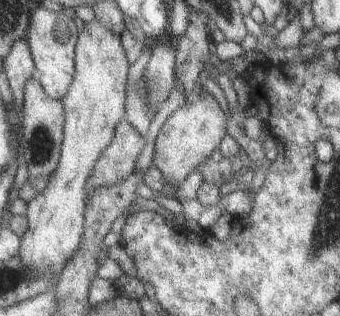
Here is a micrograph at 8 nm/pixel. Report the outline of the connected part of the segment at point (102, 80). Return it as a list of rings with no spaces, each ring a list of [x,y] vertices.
[[[95,18],[85,24],[77,54],[78,74],[70,93],[62,100],[68,116],[62,159],[49,186],[27,204],[30,227],[22,238],[19,256],[25,266],[41,277],[48,273],[60,277],[82,248],[89,210],[87,183],[97,161],[115,140],[118,126],[126,119],[125,102],[132,62],[123,37]]]

